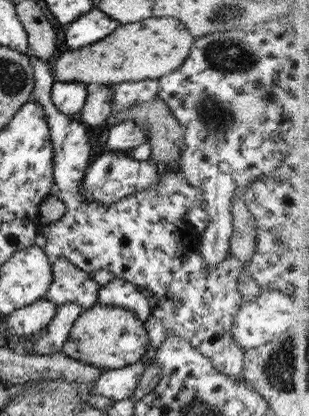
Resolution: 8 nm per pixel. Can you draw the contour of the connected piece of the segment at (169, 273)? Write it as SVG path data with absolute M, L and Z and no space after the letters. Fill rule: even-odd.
M29 54L29 61L34 81L29 101L38 104L44 111L53 148L53 183L49 196L62 200L65 206L64 214L56 222L40 225L42 235L46 239L43 251L51 259L64 257L70 264L84 272L94 274L96 270L106 270L112 276L132 283L137 288L145 288L154 299L150 316L143 324L149 345L156 348L166 337L184 339L190 347L210 360L216 372L230 376L232 380L238 380L238 382L250 383L243 375L244 350L232 340L232 332L230 332L232 317L236 315L236 310L241 304L239 293L236 291L236 279L239 273L246 270L245 263L241 263L229 252L219 263L209 267L203 265L200 250L201 233L190 224L186 216L186 211L191 206L202 208L201 192L188 184L178 168L166 167L165 171L159 173L157 184L151 184L145 190L110 204L100 204L96 201L87 203L79 191L81 188L79 184L83 181L91 152L88 131L77 117L72 118L62 114L52 105L49 92L55 80L44 59L38 59Z

